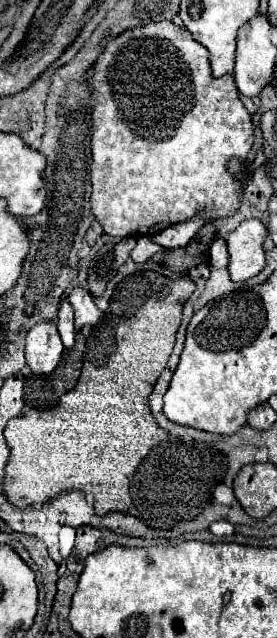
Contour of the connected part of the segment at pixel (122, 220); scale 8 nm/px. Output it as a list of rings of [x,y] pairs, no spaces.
[[[149,22],[143,28],[123,32],[121,36],[117,36],[117,40],[111,40],[109,46],[105,48],[105,52],[99,56],[99,60],[93,66],[91,98],[93,98],[93,136],[91,136],[93,196],[91,196],[91,206],[93,206],[97,220],[101,222],[103,230],[105,230],[105,234],[117,236],[117,238],[127,238],[129,234],[133,234],[133,236],[155,234],[155,232],[165,230],[171,224],[187,222],[193,216],[203,216],[207,222],[213,222],[219,218],[233,216],[239,210],[239,206],[243,202],[245,180],[231,176],[225,170],[225,162],[229,162],[229,158],[233,158],[233,156],[247,158],[247,154],[253,146],[253,140],[255,140],[255,126],[251,122],[251,114],[247,112],[247,108],[243,106],[243,102],[239,98],[233,76],[213,78],[207,50],[197,40],[193,40],[193,36],[185,28],[179,28],[173,22]]]

